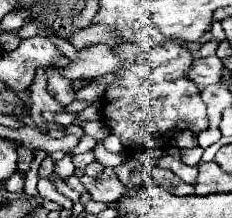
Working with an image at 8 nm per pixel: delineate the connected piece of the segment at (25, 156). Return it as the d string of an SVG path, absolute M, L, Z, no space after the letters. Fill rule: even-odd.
M19 146L17 149L17 153L19 156L17 162L18 170L24 173L28 172L34 158L33 152L24 146Z

